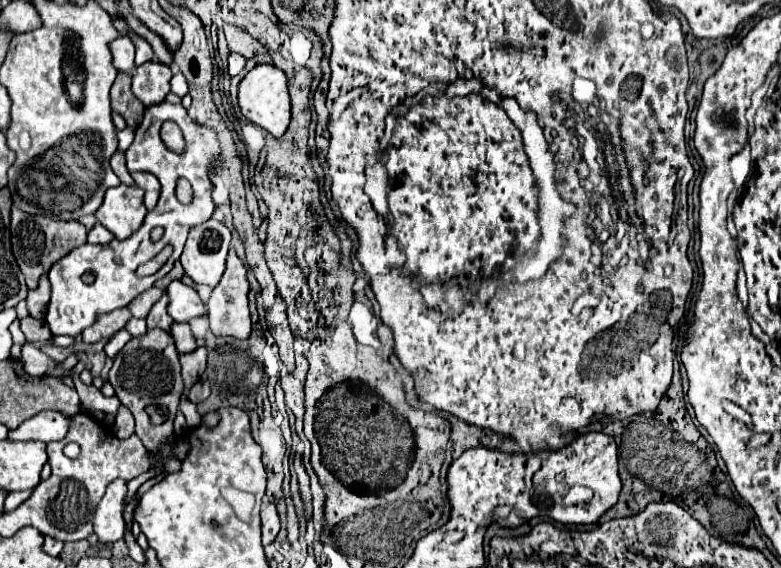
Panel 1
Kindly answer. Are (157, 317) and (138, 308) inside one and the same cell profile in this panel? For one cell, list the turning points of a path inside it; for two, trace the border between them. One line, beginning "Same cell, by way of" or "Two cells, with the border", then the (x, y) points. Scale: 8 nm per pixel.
Two cells, with the border (145, 319), (148, 316), (148, 312), (150, 312), (150, 308), (165, 295)

